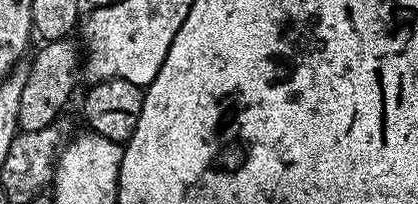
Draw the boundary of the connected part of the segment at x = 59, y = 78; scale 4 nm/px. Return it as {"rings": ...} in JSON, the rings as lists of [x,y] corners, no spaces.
{"rings":[[[75,39],[50,40],[41,43],[40,49],[36,52],[36,57],[30,60],[28,64],[28,73],[26,74],[26,87],[22,90],[22,103],[18,109],[18,122],[20,131],[29,132],[30,130],[42,130],[42,126],[50,126],[61,119],[60,111],[68,104],[68,99],[72,96],[72,91],[76,88],[75,72],[82,64],[82,52],[78,47],[76,49]]]}

